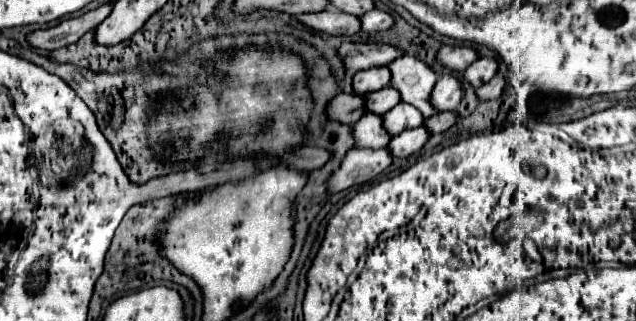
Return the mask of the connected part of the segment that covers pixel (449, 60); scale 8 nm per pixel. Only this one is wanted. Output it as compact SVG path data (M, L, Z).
M443 45L439 51L439 61L453 71L463 71L463 69L467 69L467 65L471 65L477 59L479 59L477 51L471 47L463 47L463 45L459 45L459 47Z

